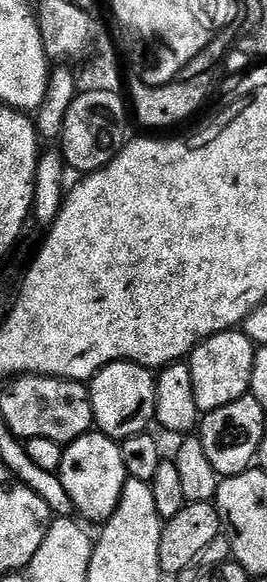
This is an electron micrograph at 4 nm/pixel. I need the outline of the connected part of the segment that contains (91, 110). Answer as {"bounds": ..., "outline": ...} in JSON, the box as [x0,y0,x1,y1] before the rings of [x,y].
{"bounds":[59,91,127,175],"outline":[[[91,91],[90,93],[78,93],[74,97],[71,107],[67,107],[67,115],[63,119],[63,127],[59,138],[59,152],[64,158],[64,164],[71,170],[78,169],[78,174],[88,175],[109,165],[117,156],[119,150],[127,140],[125,134],[125,113],[127,117],[127,105],[121,93],[108,93],[107,91]]]}

